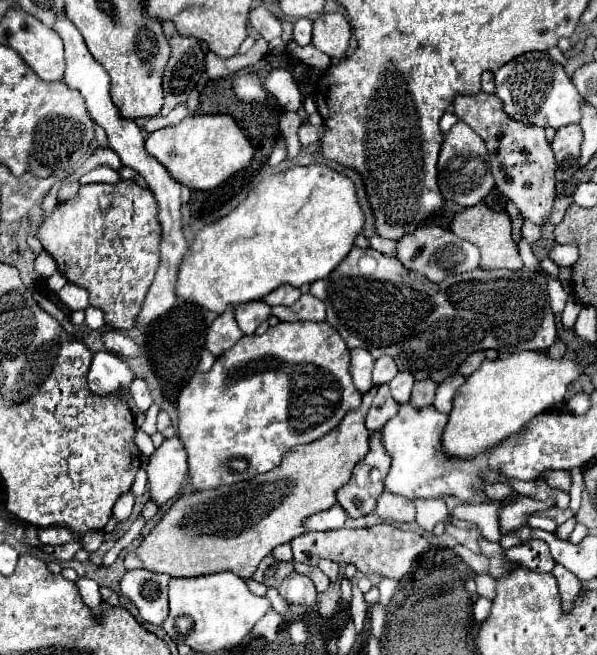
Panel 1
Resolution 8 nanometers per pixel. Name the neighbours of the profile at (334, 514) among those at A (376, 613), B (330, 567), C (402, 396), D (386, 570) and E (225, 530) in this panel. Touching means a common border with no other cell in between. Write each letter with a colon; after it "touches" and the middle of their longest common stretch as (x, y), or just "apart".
A: apart
B: apart
C: apart
D: touches (324, 530)
E: touches (315, 513)

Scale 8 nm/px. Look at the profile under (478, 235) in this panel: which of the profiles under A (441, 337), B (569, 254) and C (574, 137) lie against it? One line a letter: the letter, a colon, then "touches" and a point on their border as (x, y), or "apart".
A: touches (500, 268)
B: apart
C: apart

